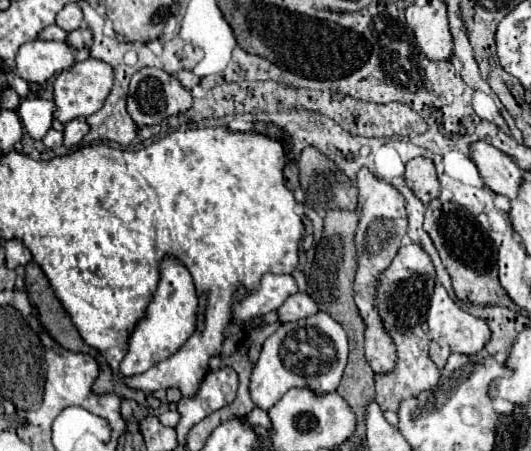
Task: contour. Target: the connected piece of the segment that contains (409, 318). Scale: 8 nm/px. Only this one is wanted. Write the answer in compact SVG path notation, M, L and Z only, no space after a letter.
M417 244L401 246L393 264L385 270L377 294L377 310L381 312L381 320L387 332L393 336L397 344L397 368L389 372L389 376L375 376L377 386L377 404L381 410L397 412L397 404L405 396L417 396L417 392L433 388L437 384L441 370L429 358L429 334L427 334L427 310L429 296L435 286L435 270L425 256L425 250Z

